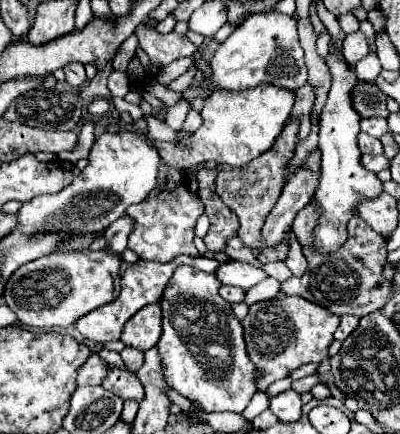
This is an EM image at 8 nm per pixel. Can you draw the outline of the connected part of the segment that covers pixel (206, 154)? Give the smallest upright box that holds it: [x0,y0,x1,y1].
[155,84,295,174]

